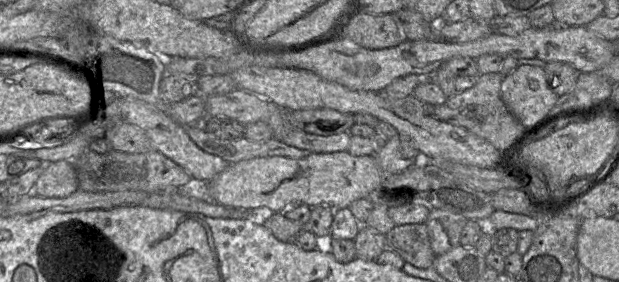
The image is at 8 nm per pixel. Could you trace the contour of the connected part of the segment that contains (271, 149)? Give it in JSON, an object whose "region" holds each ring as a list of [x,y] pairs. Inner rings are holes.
{"region":[[[183,126],[191,140],[203,151],[218,156],[229,165],[257,157],[284,156],[300,159],[311,152],[288,146],[276,139],[249,141],[243,136],[235,140],[221,140],[203,130]]]}

